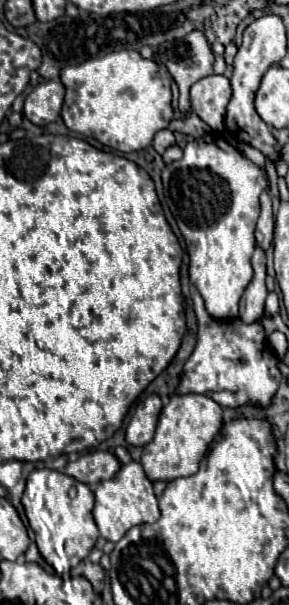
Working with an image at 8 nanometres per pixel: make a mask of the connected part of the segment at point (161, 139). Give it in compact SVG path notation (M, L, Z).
M169 129L159 131L159 133L155 135L155 139L153 139L153 147L155 147L155 151L161 153L161 155L163 155L163 151L165 151L167 147L171 147L171 145L175 145L175 135L173 135Z

